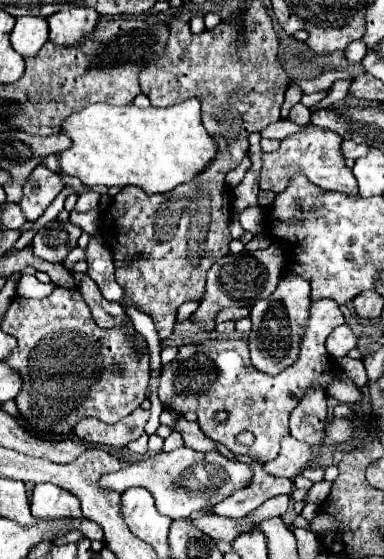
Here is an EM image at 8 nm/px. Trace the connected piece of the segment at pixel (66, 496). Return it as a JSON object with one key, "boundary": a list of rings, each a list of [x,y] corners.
{"boundary":[[[38,483],[34,487],[30,507],[32,507],[32,515],[38,519],[82,517],[78,497],[52,483]]]}

